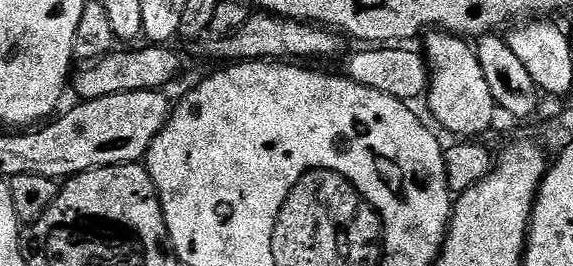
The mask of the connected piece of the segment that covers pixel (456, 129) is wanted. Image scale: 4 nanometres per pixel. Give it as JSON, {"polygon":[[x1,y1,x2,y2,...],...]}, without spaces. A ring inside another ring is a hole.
{"polygon":[[429,31,424,37,423,55,430,71,426,101,433,118,456,138,476,138,482,135,498,114,492,92,479,66,473,45,459,35,445,31]]}

